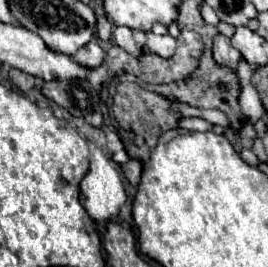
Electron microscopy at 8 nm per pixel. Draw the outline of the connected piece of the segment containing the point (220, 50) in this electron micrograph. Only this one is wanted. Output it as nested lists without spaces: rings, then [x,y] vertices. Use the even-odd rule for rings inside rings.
[[[216,34],[214,46],[212,46],[212,54],[214,54],[214,62],[218,66],[226,66],[230,70],[236,70],[238,60],[242,58],[240,52],[230,44],[230,38],[224,36],[224,34]]]

